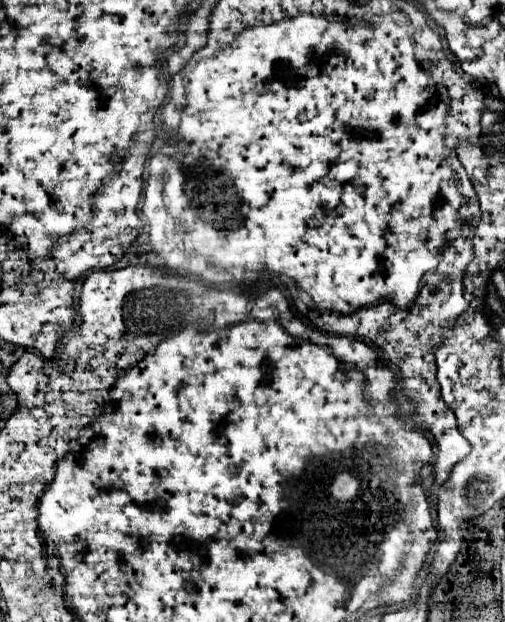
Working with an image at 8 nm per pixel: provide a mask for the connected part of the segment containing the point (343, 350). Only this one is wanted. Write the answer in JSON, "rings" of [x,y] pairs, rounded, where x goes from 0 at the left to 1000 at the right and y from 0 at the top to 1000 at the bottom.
{"rings":[[[651,539],[651,561],[663,574],[671,574],[687,584],[699,584],[707,590],[747,584],[743,564],[703,542],[659,542],[659,539]]]}

